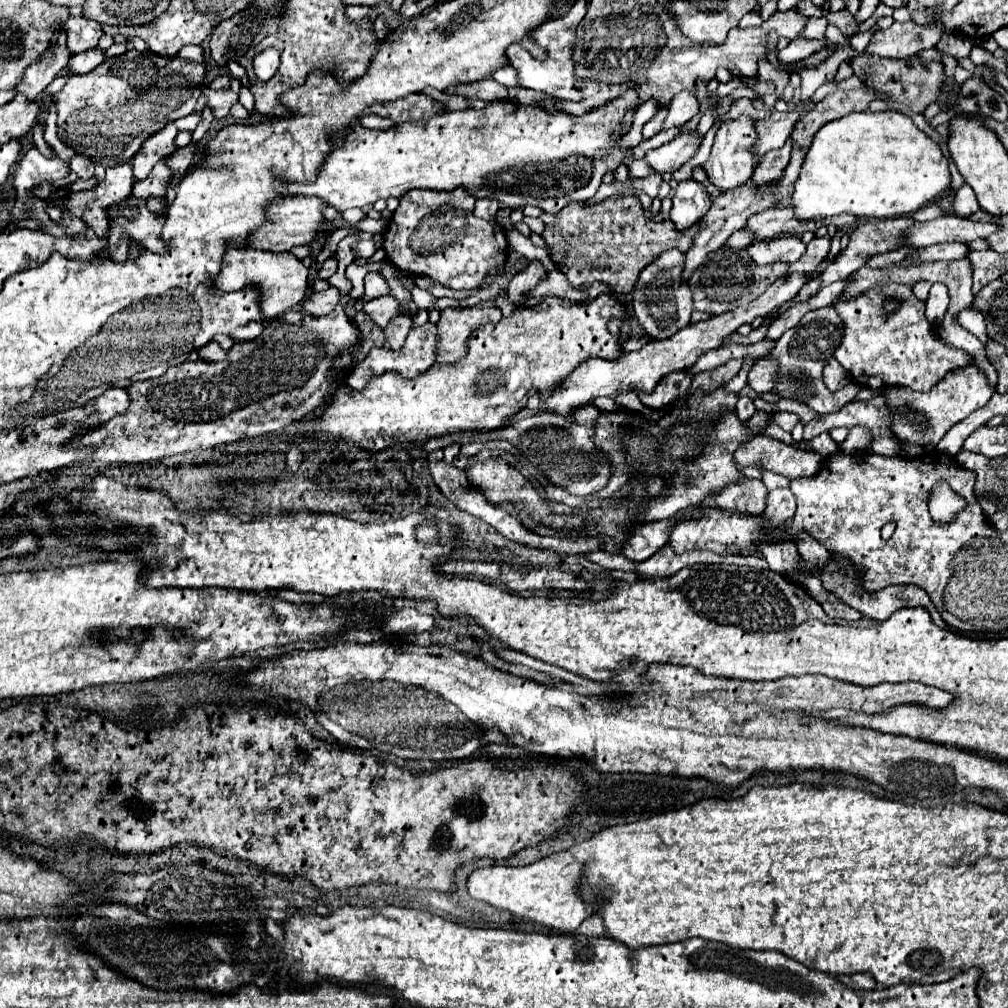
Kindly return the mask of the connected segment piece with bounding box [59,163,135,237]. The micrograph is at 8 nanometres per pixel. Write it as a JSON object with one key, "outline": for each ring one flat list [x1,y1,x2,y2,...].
{"outline":[[131,163,109,167,105,179,83,193,73,193,59,199,63,213,75,213,97,237,105,237,107,215,105,209,131,195,135,181,131,181]]}

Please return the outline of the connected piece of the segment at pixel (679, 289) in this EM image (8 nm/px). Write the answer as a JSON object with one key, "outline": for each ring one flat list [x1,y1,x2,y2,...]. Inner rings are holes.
{"outline":[[679,249,663,251,651,265,647,265,641,275,639,283,631,293,631,309,637,317,639,325,651,335,653,339,665,339,683,329,693,311,693,299,687,281,683,281,683,261,685,255]]}

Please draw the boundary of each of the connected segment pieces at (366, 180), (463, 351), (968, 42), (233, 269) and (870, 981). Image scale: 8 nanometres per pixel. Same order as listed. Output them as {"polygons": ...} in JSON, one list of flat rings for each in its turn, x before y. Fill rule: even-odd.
{"polygons":[[[627,89,627,93,623,93,621,97,615,99,615,107,609,105,605,109,605,123,583,123,581,117,575,117,575,115,569,115,565,111,555,111,555,113,547,113,545,109,541,107,527,107,527,105,521,105,517,101,495,101,493,105,487,105,483,109,463,109,463,111,443,111,439,113,437,117,433,117,431,121,407,121,407,123,401,123,401,125,395,125,391,129,385,129,385,131,373,131,373,129,365,129,361,125,355,125,349,129,347,133,347,139,341,147,333,149,333,153,325,159,319,175,317,175,317,181,311,183,311,185,289,185,287,191,291,195,315,195,315,197,321,197,323,201,327,201,329,205,333,205,337,211,345,211,345,209,351,209,351,207,365,207,365,205,373,205,377,199,387,199,387,197,403,197,409,189,437,189,437,191,451,191,459,185,463,185,465,189,471,191,471,195,475,195,477,199,479,197,489,197,489,199,497,199,499,203,503,203,505,207,509,209,521,209,525,205,535,205,547,213,557,213,559,209,563,209,567,203,571,201,585,201,589,197,595,195,597,187,601,185,601,179,605,173,609,171,615,171,621,163,629,165,633,161,633,151,631,149,619,149,619,147,613,147,617,141,621,141,621,137,615,137,615,131,619,129,619,125,623,123,623,117,627,113,633,113,637,107,641,105,639,97,637,97,637,89]],[[477,303,467,309,443,309,441,319,437,323,439,333,439,349,437,363,455,363,467,355,469,335,483,323,499,323,503,319,499,307,491,303]],[[951,33,949,37,943,37,943,41,939,41,939,45,935,45,939,51,953,55,957,61,963,57,969,57,969,51,973,47,973,39,963,35,963,33]],[[235,249,229,251,223,259,221,273,215,285,221,291,239,291,249,283,257,283,261,289,261,311,267,319,275,319,277,315,285,313,299,305,307,295,307,277,309,269,291,253,271,253,259,249]],[[853,973,853,975,841,975,837,977,843,985,853,987,853,989,875,989,877,983,869,973]]]}

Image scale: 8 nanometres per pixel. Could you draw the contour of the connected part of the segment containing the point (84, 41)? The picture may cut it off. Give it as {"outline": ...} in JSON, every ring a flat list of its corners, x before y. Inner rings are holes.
{"outline":[[69,17,63,29,67,31,67,47,71,55,97,47,99,37,103,35,103,27,85,17]]}

